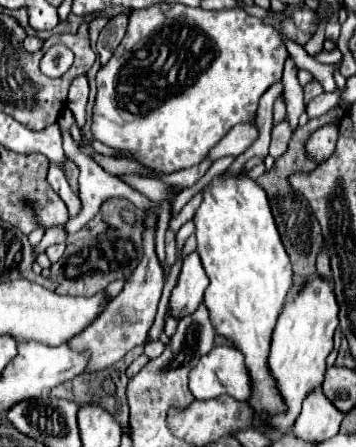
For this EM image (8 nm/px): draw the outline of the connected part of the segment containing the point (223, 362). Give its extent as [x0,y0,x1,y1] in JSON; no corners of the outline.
[190,345,252,401]

